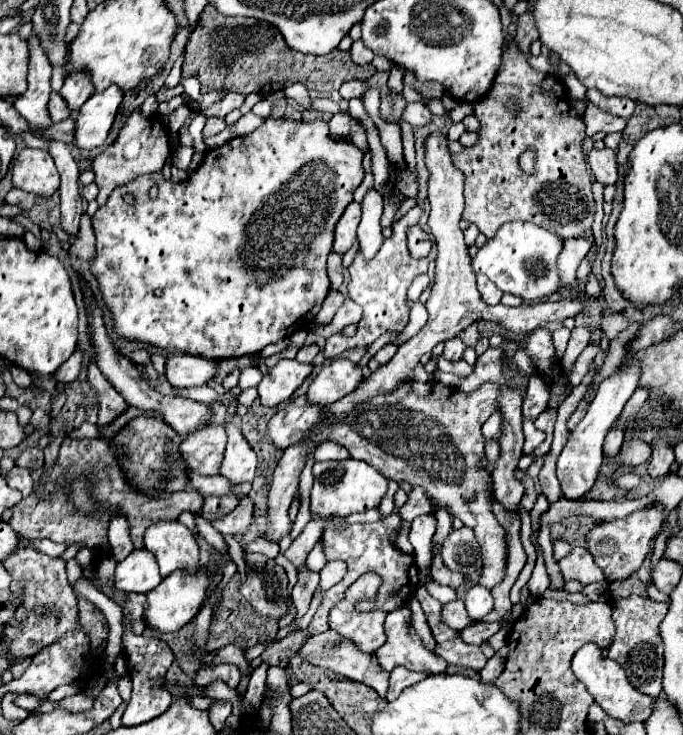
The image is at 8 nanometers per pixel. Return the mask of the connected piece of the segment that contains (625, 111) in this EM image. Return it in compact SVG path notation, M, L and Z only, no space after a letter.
M590 88L586 92L586 98L596 104L600 110L604 112L610 112L614 116L620 116L620 118L630 118L630 114L634 112L634 106L636 102L630 100L630 98L618 98L618 96L604 96L602 92L598 92L596 88Z

